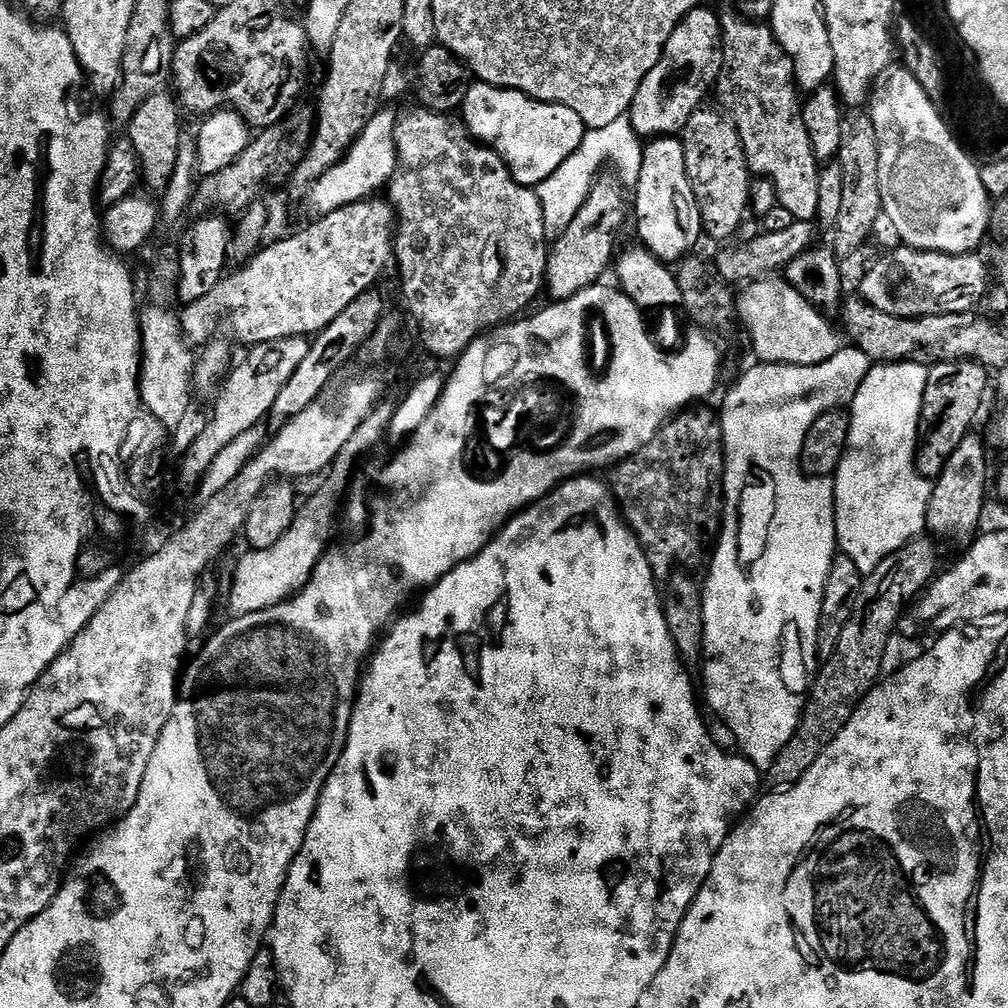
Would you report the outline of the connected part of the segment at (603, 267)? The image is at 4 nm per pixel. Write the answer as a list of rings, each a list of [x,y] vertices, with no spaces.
[[[597,179],[590,190],[586,202],[582,202],[582,210],[574,214],[570,226],[560,236],[555,237],[548,254],[548,274],[546,292],[552,295],[553,301],[565,300],[597,283],[604,271],[609,271],[614,260],[616,235],[624,224],[624,214],[629,213],[630,204],[624,201],[626,195],[619,179]]]

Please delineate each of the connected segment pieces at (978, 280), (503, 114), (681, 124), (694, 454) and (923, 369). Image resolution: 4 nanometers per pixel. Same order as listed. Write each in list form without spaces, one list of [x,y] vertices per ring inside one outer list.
[[[897,246],[889,256],[884,256],[860,280],[859,295],[870,306],[885,311],[886,314],[898,315],[902,319],[918,319],[926,315],[956,315],[959,312],[973,311],[976,303],[984,296],[984,290],[990,284],[990,268],[984,265],[980,254],[971,252],[956,256],[954,253],[923,252],[905,246]]]
[[[479,82],[469,87],[462,105],[462,119],[472,138],[494,149],[504,159],[514,179],[527,188],[535,188],[543,180],[550,178],[550,174],[554,174],[554,170],[558,170],[558,166],[562,166],[562,162],[566,162],[566,158],[570,158],[570,154],[578,150],[586,131],[582,118],[578,118],[578,114],[574,114],[574,110],[566,106],[531,100],[529,96],[523,96],[512,88],[495,88]]]
[[[708,6],[695,8],[684,16],[682,23],[670,34],[670,38],[666,42],[654,70],[650,70],[650,74],[646,74],[646,78],[642,78],[642,82],[638,86],[638,92],[634,94],[632,107],[628,109],[627,115],[640,137],[655,138],[657,136],[683,133],[686,122],[690,122],[690,118],[697,109],[707,101],[704,99],[707,96],[709,99],[710,93],[715,89],[716,80],[722,70],[724,34],[720,26],[719,15],[715,11],[712,13],[710,8]]]
[[[692,406],[673,416],[642,450],[615,465],[616,473],[610,479],[620,515],[639,538],[657,574],[671,573],[677,566],[692,570],[704,551],[706,556],[710,541],[720,531],[724,439],[717,413],[704,407],[708,406]]]
[[[873,363],[848,412],[848,441],[834,473],[836,542],[864,577],[874,574],[894,550],[925,535],[933,481],[916,469],[916,435],[929,365]]]

